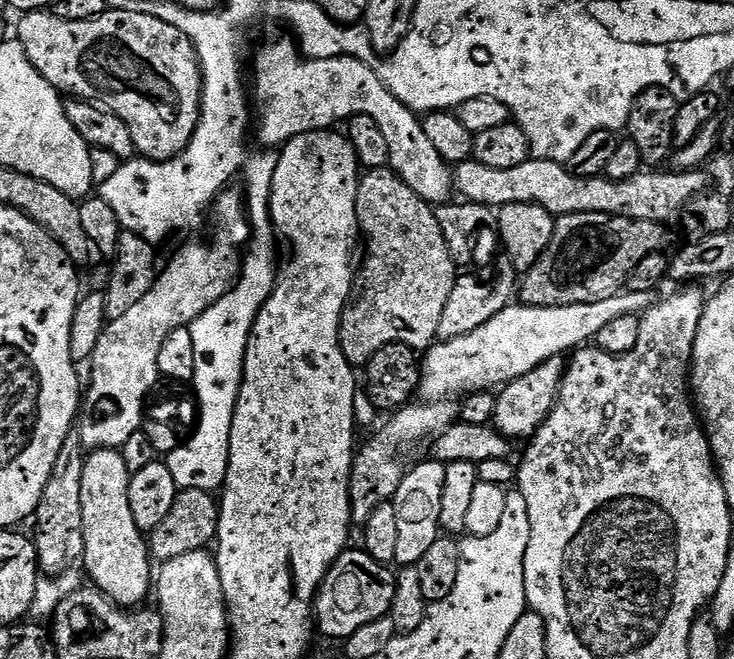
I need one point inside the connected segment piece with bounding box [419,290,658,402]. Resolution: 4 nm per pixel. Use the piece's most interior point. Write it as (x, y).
(508, 345)

